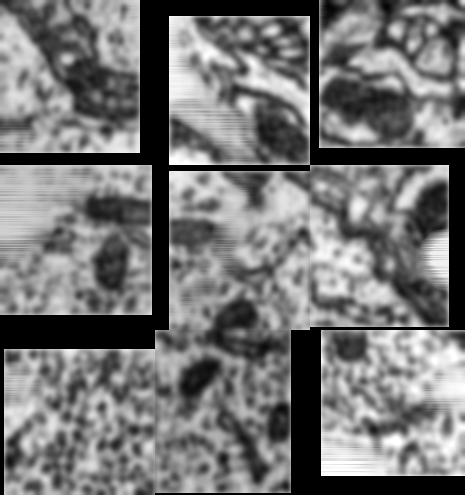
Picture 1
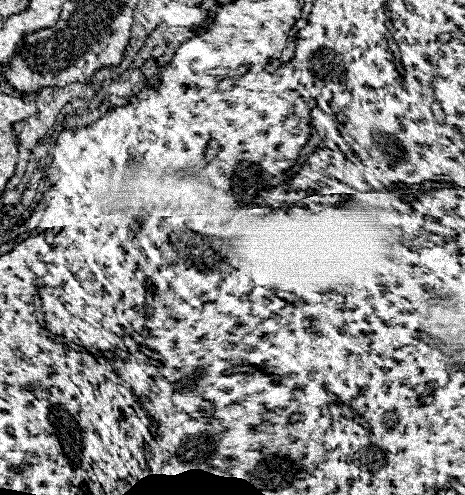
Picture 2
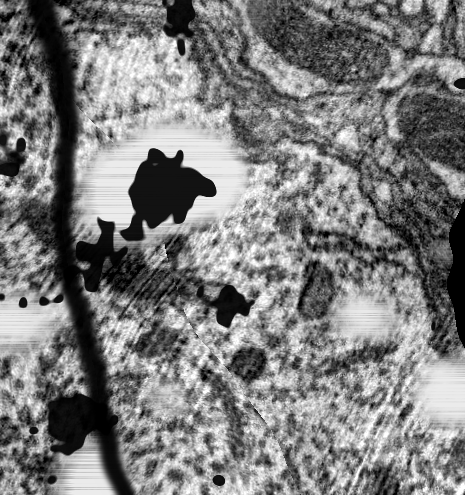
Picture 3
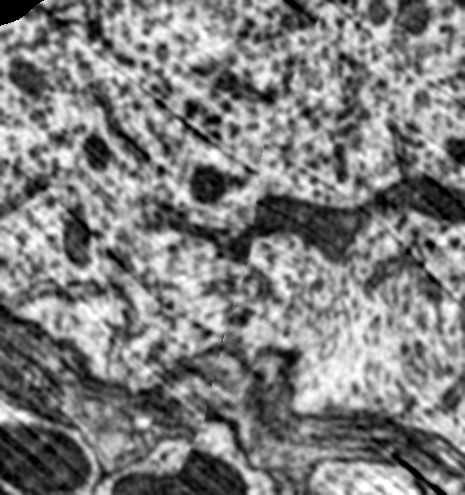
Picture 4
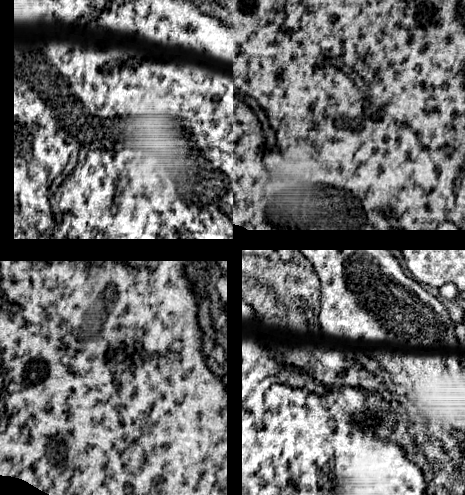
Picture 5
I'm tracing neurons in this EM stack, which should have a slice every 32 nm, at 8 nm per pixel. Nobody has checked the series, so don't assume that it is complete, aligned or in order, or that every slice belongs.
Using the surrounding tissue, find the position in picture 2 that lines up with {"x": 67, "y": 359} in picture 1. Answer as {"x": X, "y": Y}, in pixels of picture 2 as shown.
{"x": 243, "y": 307}

